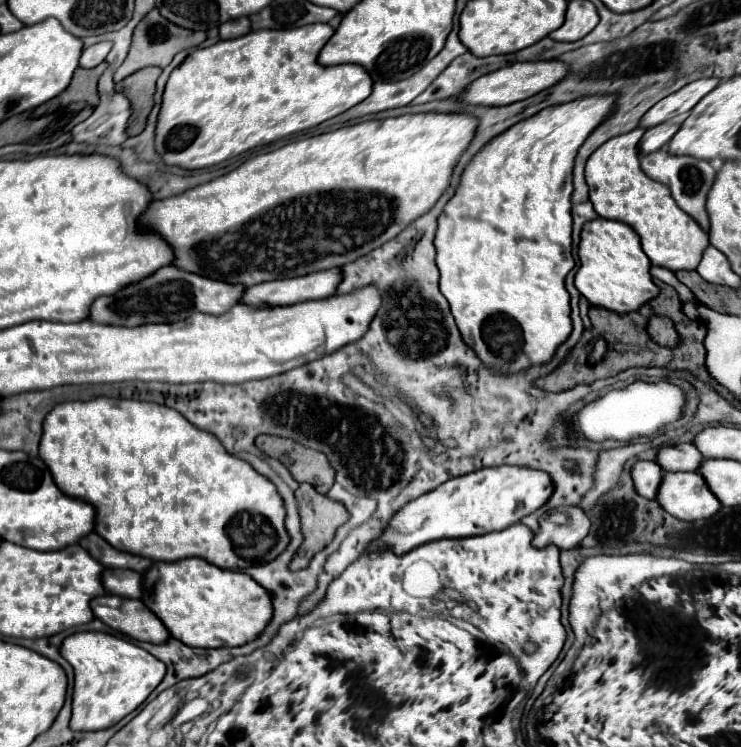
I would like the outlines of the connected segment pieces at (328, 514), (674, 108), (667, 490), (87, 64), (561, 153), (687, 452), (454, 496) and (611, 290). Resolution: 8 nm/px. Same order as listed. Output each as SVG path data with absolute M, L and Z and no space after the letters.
M303 483L295 489L295 499L297 499L297 509L299 509L299 519L301 519L301 533L303 533L303 543L299 547L299 551L293 555L291 563L289 563L289 569L291 571L299 571L303 567L307 567L307 563L311 561L311 557L321 551L323 547L327 547L337 531L339 525L343 525L349 517L347 509L343 507L343 503L337 503L337 501L331 501L329 497L317 493L309 483Z
M707 77L707 79L697 79L689 85L685 85L683 89L663 97L659 103L655 103L641 119L641 127L649 129L655 127L659 123L665 123L685 111L691 111L691 107L695 103L699 103L699 99L703 99L709 91L713 91L721 81L717 77Z
M663 473L655 499L669 515L683 521L709 519L721 507L699 473Z
M101 41L97 45L91 45L91 47L83 49L81 59L79 59L79 67L83 67L83 69L97 67L101 61L105 61L109 51L111 51L111 43L109 41Z
M585 95L569 103L545 107L533 117L511 125L475 153L461 173L455 195L439 215L435 247L441 293L451 305L463 339L495 371L521 371L547 363L559 343L571 333L565 277L575 267L571 257L573 163L579 147L611 115L613 105L615 95Z
M691 443L661 447L655 457L655 463L661 465L663 471L697 471L701 461L703 455L699 455L699 451L695 451L695 445Z
M487 467L471 475L449 479L437 489L401 507L389 519L387 529L367 545L365 555L383 551L385 547L389 547L395 555L403 555L427 541L443 537L473 537L501 531L503 527L519 523L525 515L547 503L551 491L553 487L549 475L525 467Z
M597 217L585 223L577 255L581 267L575 275L575 287L589 299L591 305L605 307L609 311L635 311L659 293L659 287L649 275L651 261L641 249L639 235L621 221Z

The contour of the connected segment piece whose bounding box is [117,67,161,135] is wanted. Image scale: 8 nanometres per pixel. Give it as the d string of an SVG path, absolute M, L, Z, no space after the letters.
M147 67L129 75L117 85L117 91L121 91L131 101L131 117L127 121L127 135L137 135L139 131L143 131L147 115L153 107L155 81L159 73L161 69Z

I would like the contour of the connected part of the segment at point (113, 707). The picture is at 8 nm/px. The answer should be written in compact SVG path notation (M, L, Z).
M83 631L69 635L59 653L75 671L75 689L73 689L73 731L97 731L119 723L125 715L135 711L149 693L161 683L165 675L163 663L141 647L99 631Z

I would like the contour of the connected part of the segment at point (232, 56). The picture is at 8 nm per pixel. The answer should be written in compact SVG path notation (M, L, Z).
M315 23L297 29L261 29L239 39L219 41L211 47L193 51L169 77L163 103L155 125L155 151L167 165L183 169L201 169L245 153L257 145L267 145L291 133L315 127L371 95L373 81L359 65L323 67L317 63L319 49L333 35L327 23Z

